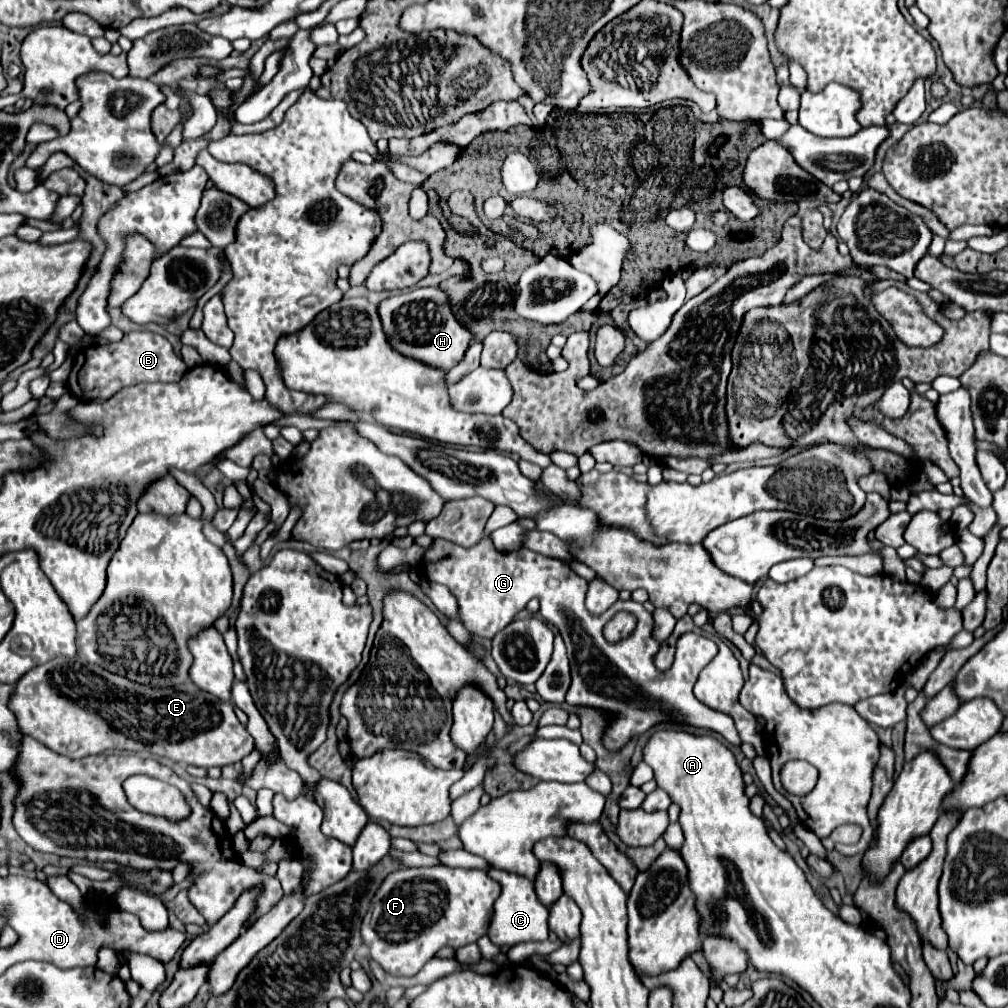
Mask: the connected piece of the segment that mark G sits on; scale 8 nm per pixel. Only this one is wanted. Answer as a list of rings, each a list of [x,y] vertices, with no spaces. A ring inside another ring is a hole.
[[[437,539],[435,545],[427,549],[423,563],[429,581],[447,585],[455,595],[459,619],[465,629],[481,639],[493,639],[497,631],[501,631],[515,619],[519,611],[525,609],[527,601],[539,597],[541,617],[557,627],[567,645],[573,677],[567,703],[575,707],[601,709],[609,715],[609,725],[601,737],[601,743],[607,751],[621,751],[631,741],[631,737],[639,737],[659,723],[679,723],[697,729],[709,729],[723,735],[731,745],[741,745],[733,717],[705,707],[693,695],[693,685],[699,671],[717,655],[717,645],[711,639],[685,633],[677,643],[677,659],[673,667],[663,673],[653,663],[653,657],[659,651],[659,641],[653,637],[653,615],[641,603],[631,599],[617,601],[603,615],[591,615],[585,607],[585,579],[573,573],[559,559],[539,555],[525,547],[501,553],[489,539],[469,549]],[[621,609],[637,615],[639,623],[627,639],[611,645],[603,639],[601,631],[605,623]]]

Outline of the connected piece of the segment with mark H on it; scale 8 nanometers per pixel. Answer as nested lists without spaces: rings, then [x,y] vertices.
[[[425,287],[389,297],[379,303],[379,315],[389,343],[399,353],[439,369],[451,369],[457,365],[473,343],[473,333],[457,323],[457,317],[449,307],[449,297],[445,291],[441,291],[441,287]]]

